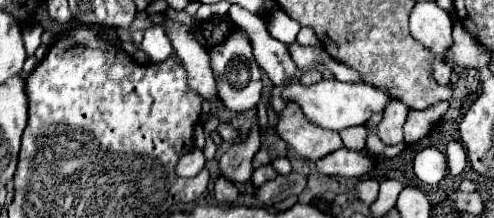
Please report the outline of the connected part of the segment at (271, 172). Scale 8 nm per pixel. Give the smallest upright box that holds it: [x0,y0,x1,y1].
[251,165,277,187]

